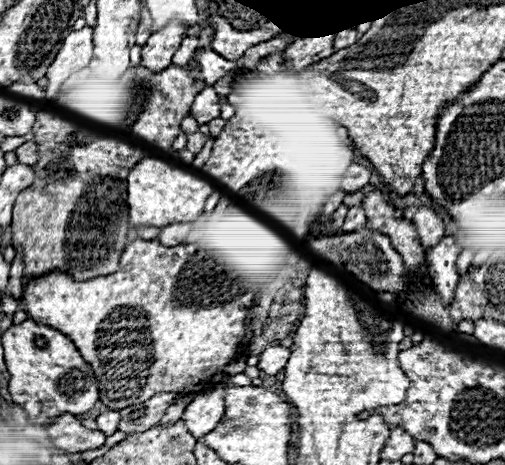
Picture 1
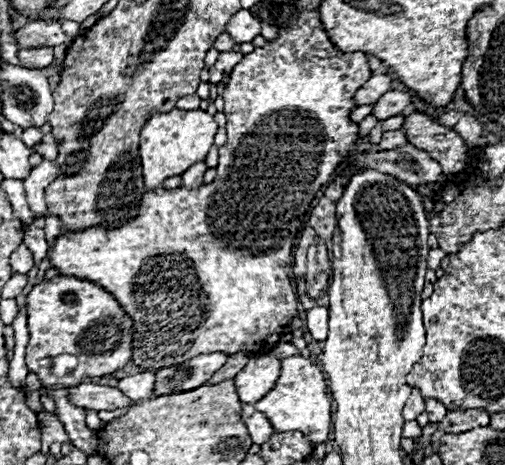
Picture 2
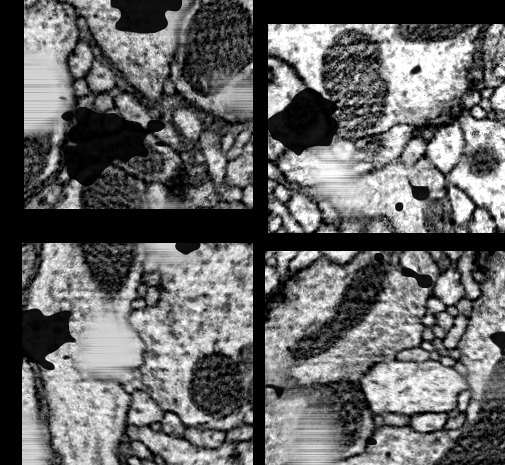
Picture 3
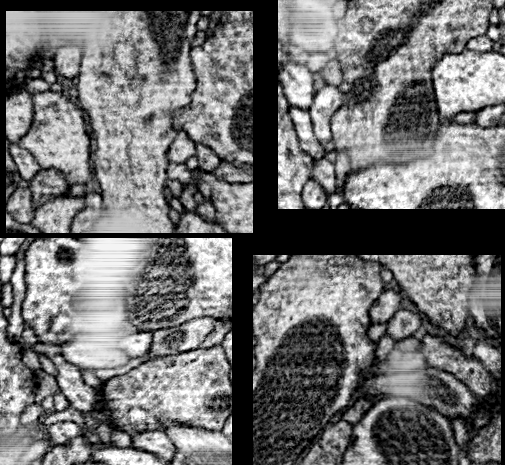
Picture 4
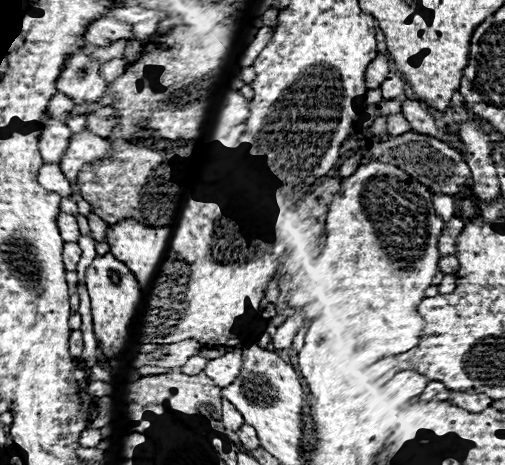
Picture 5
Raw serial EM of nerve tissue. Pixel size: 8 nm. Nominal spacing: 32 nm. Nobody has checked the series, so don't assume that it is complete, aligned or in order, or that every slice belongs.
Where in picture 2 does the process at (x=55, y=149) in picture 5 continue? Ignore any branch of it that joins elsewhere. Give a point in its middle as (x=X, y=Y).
(x=13, y=156)

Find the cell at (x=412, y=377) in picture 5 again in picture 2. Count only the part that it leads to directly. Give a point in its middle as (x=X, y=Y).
(x=417, y=405)

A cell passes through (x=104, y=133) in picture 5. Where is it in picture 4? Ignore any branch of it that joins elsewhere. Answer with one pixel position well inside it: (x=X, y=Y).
(x=333, y=74)

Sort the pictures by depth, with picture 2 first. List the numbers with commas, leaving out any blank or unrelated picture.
2, 4, 1, 3, 5

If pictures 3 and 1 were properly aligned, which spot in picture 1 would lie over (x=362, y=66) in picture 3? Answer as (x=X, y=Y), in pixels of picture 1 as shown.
(x=131, y=340)

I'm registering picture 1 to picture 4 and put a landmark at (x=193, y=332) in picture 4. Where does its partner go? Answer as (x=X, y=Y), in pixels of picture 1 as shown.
(x=155, y=407)

